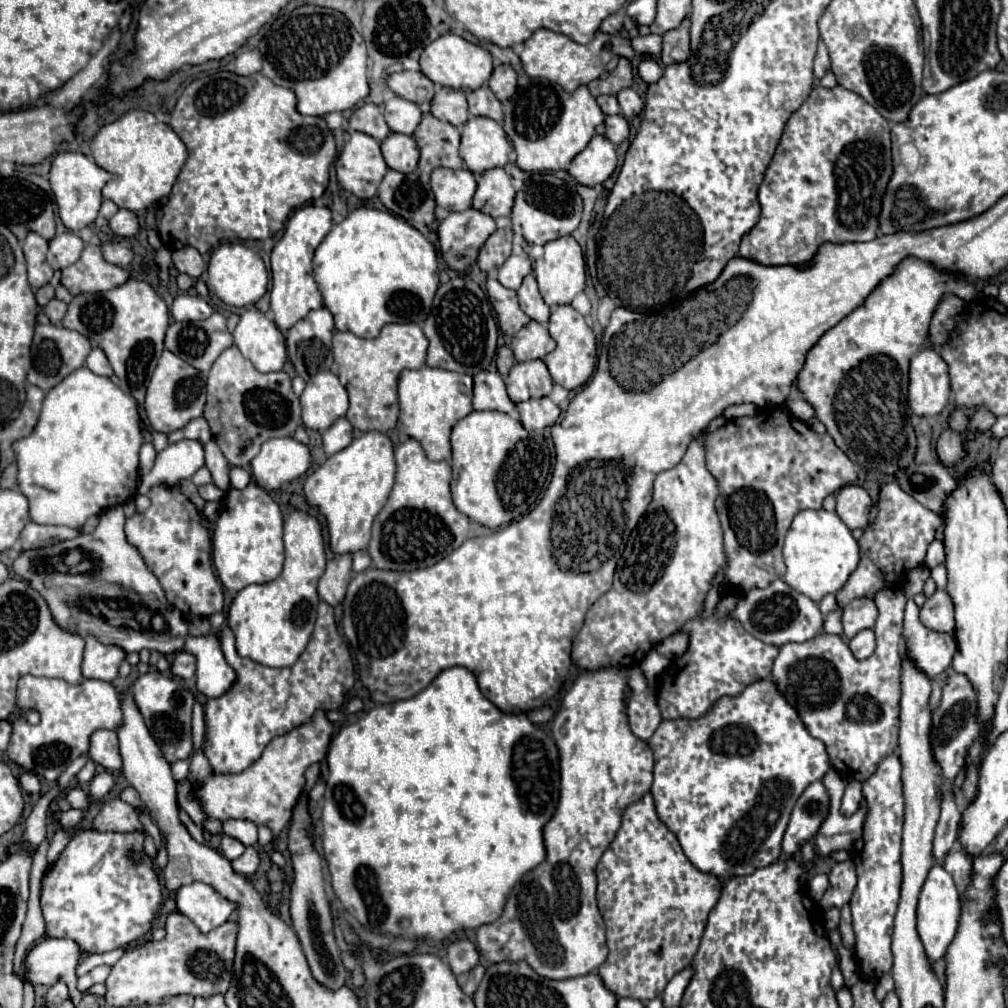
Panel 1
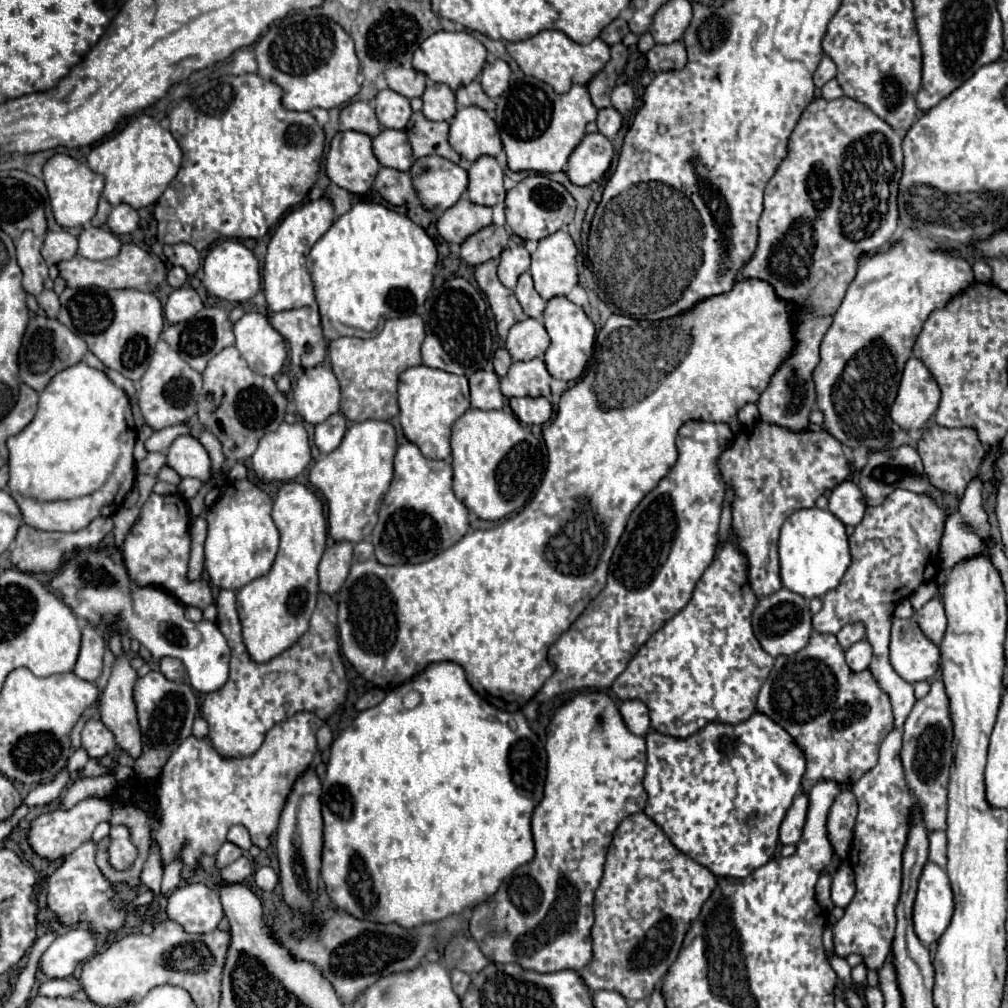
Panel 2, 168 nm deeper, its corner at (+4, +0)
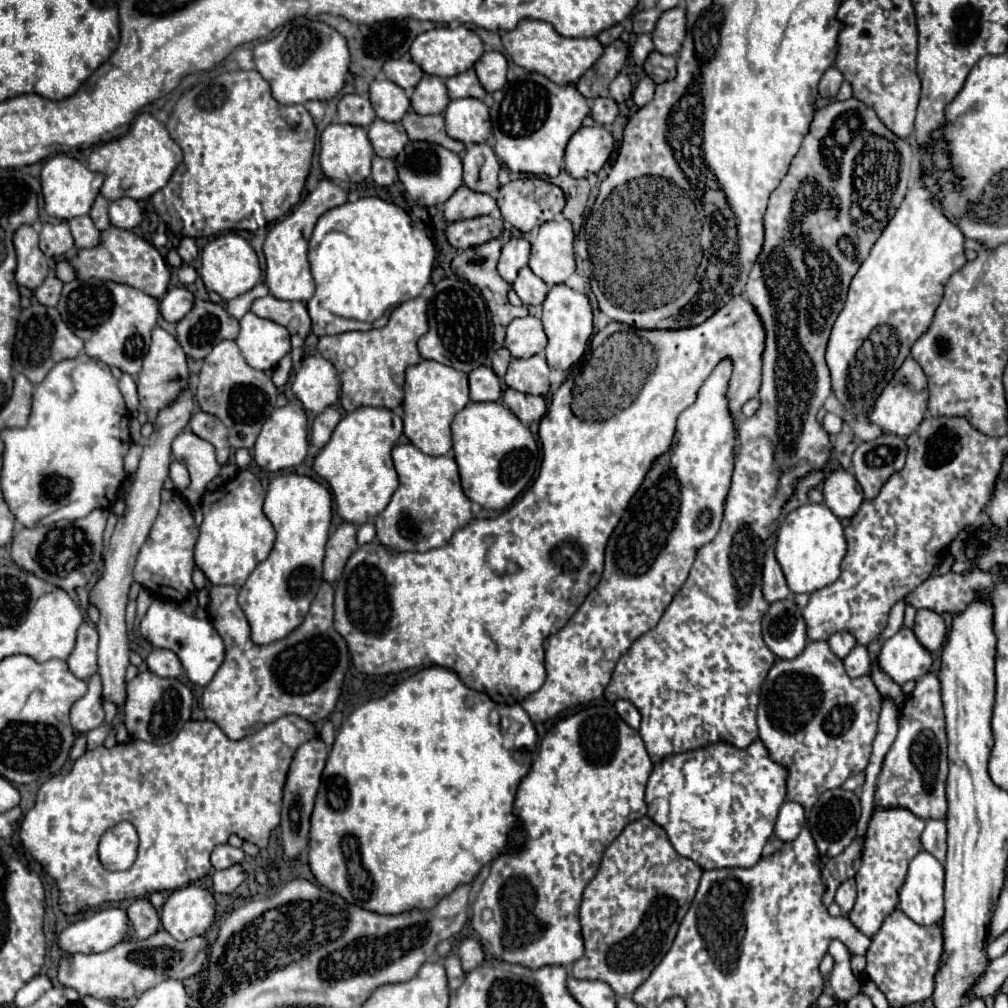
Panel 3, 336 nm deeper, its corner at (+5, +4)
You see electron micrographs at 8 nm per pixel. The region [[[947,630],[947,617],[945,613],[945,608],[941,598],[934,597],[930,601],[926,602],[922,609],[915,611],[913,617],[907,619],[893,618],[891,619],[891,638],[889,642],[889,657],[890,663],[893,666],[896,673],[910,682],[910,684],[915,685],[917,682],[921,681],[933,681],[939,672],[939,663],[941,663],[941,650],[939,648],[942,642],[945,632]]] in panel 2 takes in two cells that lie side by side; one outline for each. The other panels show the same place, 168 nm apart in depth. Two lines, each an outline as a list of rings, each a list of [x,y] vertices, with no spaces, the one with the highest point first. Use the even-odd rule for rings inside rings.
[[[941,598],[930,599],[922,609],[915,611],[913,617],[926,638],[940,645],[947,630],[947,617]]]
[[[914,617],[907,619],[893,618],[891,619],[891,638],[889,642],[890,663],[896,673],[915,685],[921,681],[933,681],[939,672],[939,663],[941,663],[941,650],[939,645],[934,644],[926,635],[922,633],[922,629],[916,622]]]

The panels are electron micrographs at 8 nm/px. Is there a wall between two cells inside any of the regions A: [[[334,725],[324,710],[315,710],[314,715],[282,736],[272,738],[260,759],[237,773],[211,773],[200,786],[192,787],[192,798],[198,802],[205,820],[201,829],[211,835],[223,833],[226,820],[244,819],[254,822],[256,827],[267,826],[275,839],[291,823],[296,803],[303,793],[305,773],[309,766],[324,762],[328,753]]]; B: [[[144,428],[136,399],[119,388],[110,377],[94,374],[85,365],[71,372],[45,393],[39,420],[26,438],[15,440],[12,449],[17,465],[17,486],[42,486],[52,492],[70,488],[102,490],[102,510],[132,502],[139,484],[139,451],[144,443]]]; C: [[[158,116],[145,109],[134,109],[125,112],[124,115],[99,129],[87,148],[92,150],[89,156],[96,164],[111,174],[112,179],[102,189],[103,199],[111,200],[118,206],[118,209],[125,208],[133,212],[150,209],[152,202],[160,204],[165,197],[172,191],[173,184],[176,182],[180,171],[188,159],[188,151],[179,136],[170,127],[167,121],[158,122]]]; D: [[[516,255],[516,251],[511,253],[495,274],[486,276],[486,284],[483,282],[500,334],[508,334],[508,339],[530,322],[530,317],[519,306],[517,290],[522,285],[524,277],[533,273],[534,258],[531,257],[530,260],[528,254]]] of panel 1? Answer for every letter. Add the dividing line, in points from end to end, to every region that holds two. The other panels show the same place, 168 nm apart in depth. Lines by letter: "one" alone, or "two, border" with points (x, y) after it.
A: one
B: one
C: one
D: two, border (495, 273), (496, 278), (503, 285), (516, 291)

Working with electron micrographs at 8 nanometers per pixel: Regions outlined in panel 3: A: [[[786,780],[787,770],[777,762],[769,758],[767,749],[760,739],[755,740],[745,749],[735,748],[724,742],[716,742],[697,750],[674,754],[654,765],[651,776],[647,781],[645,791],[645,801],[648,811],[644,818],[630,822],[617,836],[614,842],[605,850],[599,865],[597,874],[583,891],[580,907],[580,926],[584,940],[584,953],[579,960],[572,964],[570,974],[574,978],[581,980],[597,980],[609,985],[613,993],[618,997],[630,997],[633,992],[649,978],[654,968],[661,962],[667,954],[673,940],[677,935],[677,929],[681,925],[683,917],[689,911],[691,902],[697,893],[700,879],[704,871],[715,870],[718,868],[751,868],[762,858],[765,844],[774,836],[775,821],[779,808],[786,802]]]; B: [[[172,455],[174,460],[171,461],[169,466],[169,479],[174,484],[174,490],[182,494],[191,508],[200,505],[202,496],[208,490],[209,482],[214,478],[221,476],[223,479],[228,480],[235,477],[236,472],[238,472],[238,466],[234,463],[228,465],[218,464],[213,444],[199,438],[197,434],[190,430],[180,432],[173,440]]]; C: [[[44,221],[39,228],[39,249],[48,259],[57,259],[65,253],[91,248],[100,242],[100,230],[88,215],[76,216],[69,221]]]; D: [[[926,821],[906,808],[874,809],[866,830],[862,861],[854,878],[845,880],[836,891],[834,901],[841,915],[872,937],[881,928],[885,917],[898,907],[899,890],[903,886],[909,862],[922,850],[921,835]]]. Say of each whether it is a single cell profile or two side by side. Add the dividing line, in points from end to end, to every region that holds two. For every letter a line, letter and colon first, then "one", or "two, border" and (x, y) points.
A: two, border (645, 815), (665, 832), (676, 851), (692, 859), (703, 871)
B: two, border (174, 459), (179, 461), (189, 474), (189, 483), (180, 493)
C: two, border (67, 222), (72, 236), (75, 249)
D: two, border (854, 878), (856, 897), (848, 916)

